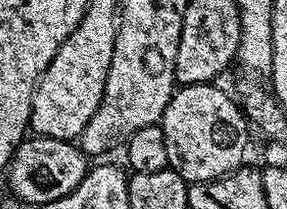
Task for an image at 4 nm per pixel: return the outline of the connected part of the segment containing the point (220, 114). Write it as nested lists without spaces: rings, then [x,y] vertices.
[[[200,82],[174,89],[159,125],[167,140],[169,169],[179,172],[190,184],[232,174],[246,161],[245,145],[251,135],[247,119],[240,105],[234,99],[232,102],[217,84]]]

